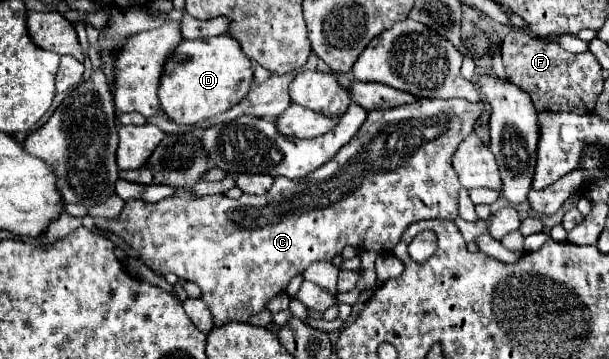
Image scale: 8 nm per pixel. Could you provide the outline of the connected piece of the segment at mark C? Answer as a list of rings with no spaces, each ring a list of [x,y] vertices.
[[[419,99],[411,105],[401,105],[401,107],[393,107],[393,109],[375,109],[367,115],[367,121],[363,123],[363,129],[359,131],[359,137],[355,137],[355,141],[351,141],[349,145],[345,145],[337,155],[335,161],[329,161],[327,165],[323,165],[323,169],[317,169],[307,181],[301,181],[297,185],[297,181],[287,181],[285,177],[275,177],[273,187],[269,189],[269,193],[265,195],[241,195],[237,201],[225,197],[225,195],[211,195],[211,197],[201,197],[195,199],[191,197],[191,193],[187,189],[177,189],[177,193],[173,197],[167,197],[159,203],[145,203],[145,201],[127,201],[123,207],[123,213],[119,219],[107,221],[107,219],[95,219],[95,223],[103,229],[111,229],[115,235],[119,235],[121,239],[125,239],[139,255],[141,261],[151,267],[153,271],[167,275],[167,273],[175,273],[181,281],[193,281],[201,287],[203,291],[203,301],[207,303],[207,307],[213,313],[215,319],[215,327],[223,327],[231,321],[239,321],[239,323],[247,323],[247,319],[255,313],[259,313],[261,309],[265,309],[267,301],[273,299],[275,295],[283,293],[291,281],[291,277],[301,275],[311,263],[315,261],[331,261],[335,255],[339,255],[343,251],[343,247],[353,245],[359,249],[367,249],[367,251],[375,251],[375,253],[391,253],[395,249],[395,245],[399,243],[399,237],[403,235],[403,231],[417,221],[423,219],[457,219],[459,213],[459,189],[461,183],[457,179],[457,173],[451,165],[451,157],[457,151],[459,143],[473,131],[477,119],[483,113],[483,103],[471,103],[465,99]]]

